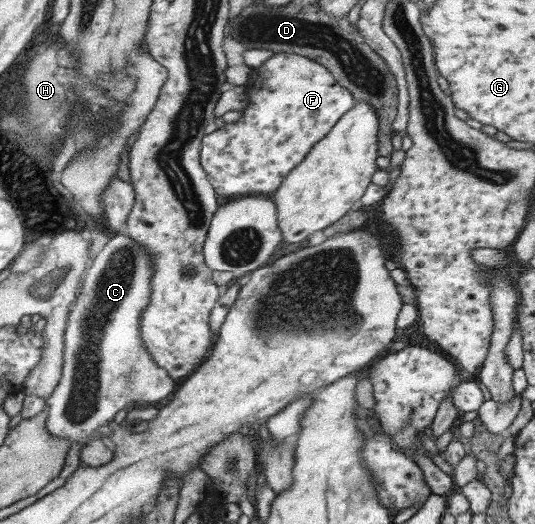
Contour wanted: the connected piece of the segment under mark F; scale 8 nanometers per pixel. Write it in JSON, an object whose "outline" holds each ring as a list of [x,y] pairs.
{"outline":[[[275,53],[248,77],[248,106],[240,120],[202,139],[200,162],[220,200],[259,194],[271,197],[285,176],[357,102],[316,61],[294,53]]]}

